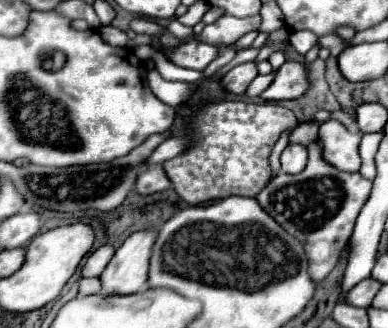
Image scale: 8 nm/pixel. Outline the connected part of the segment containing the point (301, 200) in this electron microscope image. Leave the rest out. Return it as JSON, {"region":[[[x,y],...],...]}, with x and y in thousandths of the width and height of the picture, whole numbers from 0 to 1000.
{"region":[[[809,430],[794,442],[794,503],[768,534],[716,534],[706,540],[665,595],[675,637],[737,698],[753,723],[778,735],[784,771],[794,784],[799,851],[830,857],[866,808],[881,753],[897,741],[912,674],[948,613],[959,552],[938,546],[928,527],[887,527],[845,503],[825,473],[825,442]]]}

